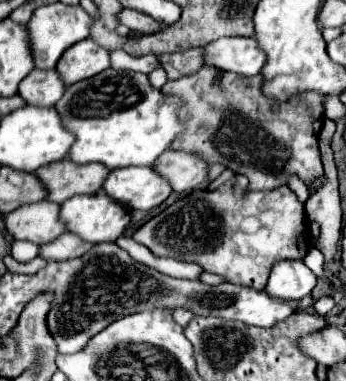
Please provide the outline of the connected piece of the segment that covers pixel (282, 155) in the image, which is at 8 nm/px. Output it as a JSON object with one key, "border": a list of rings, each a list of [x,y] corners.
{"border":[[[202,66],[190,76],[166,82],[162,90],[166,94],[178,94],[186,102],[186,108],[180,116],[184,118],[188,128],[184,136],[172,142],[172,150],[188,150],[204,160],[224,164],[236,174],[244,174],[250,180],[252,190],[272,190],[276,186],[282,186],[288,174],[298,174],[306,184],[312,178],[320,176],[324,172],[318,148],[318,134],[324,122],[322,96],[318,92],[298,92],[292,100],[272,100],[270,96],[264,96],[262,82],[262,76],[246,78],[212,66]]]}

